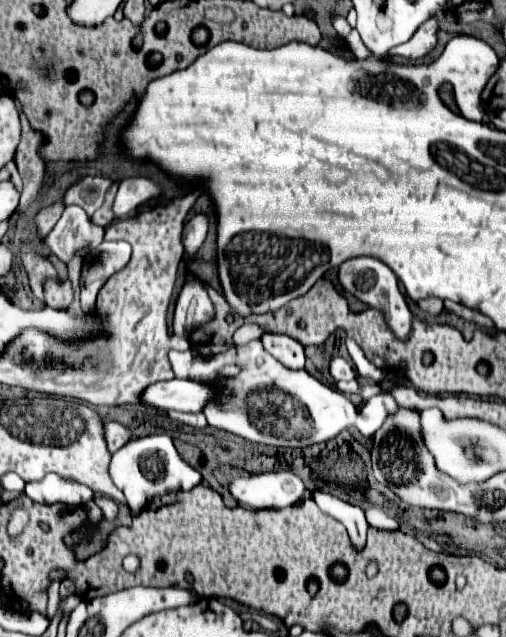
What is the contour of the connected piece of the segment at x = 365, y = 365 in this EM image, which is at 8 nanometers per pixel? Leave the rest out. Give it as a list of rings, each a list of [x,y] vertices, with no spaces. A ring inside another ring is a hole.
[[[346,340],[346,348],[348,348],[348,352],[350,352],[350,356],[352,356],[352,362],[354,362],[354,366],[356,366],[356,370],[358,370],[360,376],[370,378],[370,380],[374,380],[374,382],[382,382],[382,380],[384,380],[386,372],[382,372],[380,368],[376,368],[376,366],[364,356],[364,352],[360,350],[360,346],[358,346],[354,340]]]

